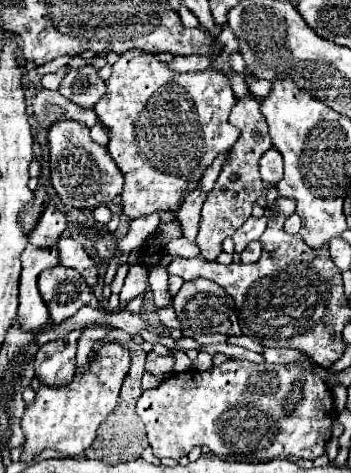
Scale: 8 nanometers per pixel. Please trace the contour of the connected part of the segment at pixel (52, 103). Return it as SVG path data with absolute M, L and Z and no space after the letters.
M38 89L32 107L34 107L34 119L42 129L48 129L58 121L78 121L88 127L96 125L96 113L92 109L80 109L72 101L64 99L58 91Z

